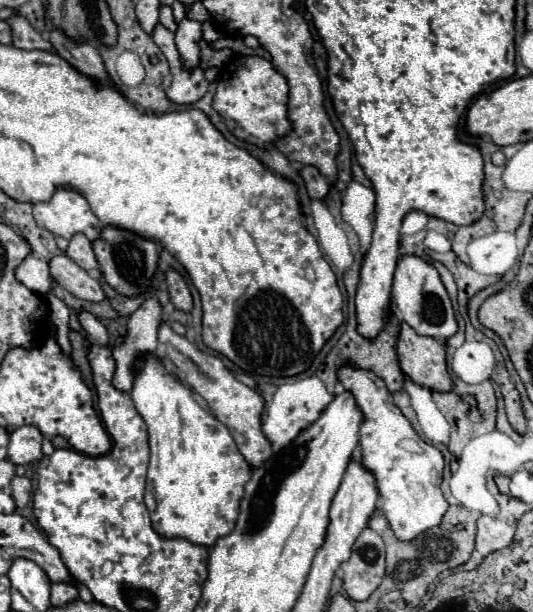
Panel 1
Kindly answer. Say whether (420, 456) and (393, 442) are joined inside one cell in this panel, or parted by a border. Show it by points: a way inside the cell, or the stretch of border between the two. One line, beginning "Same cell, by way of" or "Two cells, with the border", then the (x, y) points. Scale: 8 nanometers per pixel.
Same cell, by way of (407, 459), (395, 451)

